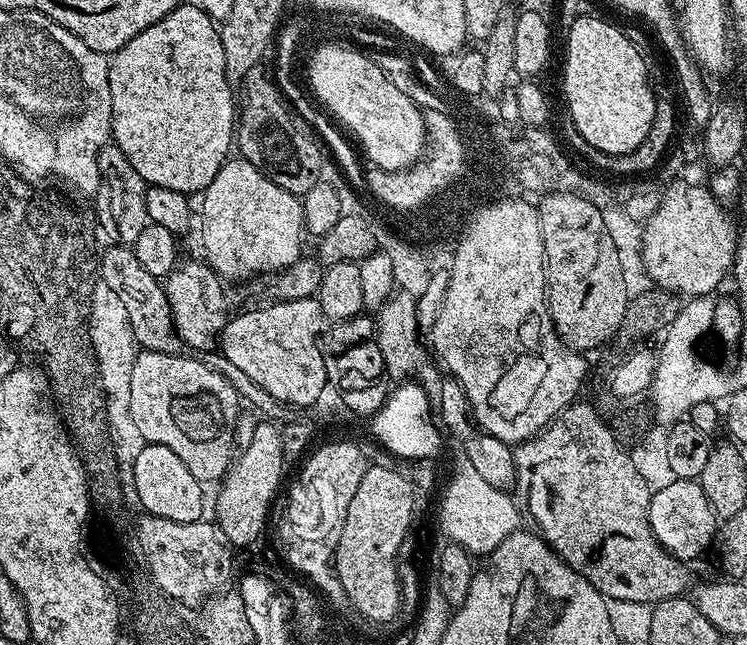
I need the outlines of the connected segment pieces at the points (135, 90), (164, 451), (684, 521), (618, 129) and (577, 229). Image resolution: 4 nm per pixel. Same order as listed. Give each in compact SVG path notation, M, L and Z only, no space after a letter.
M181 3L180 7L174 9L170 14L166 14L154 26L142 30L126 46L122 46L111 57L108 65L108 77L110 78L110 106L112 107L112 140L120 147L122 154L130 158L130 166L138 170L138 174L143 178L145 185L166 186L166 190L178 190L185 194L203 193L205 188L214 182L214 174L223 166L224 161L229 159L234 148L234 123L238 118L238 104L234 99L233 85L229 84L226 78L226 54L222 54L222 42L220 41L220 29L217 21L204 12L202 7Z
M145 443L131 461L130 471L141 499L141 509L149 516L170 518L170 522L194 522L204 513L204 492L201 482L186 470L182 458L166 446Z
M669 479L665 489L658 489L652 493L652 501L648 507L648 517L652 533L664 549L671 552L677 560L693 562L704 551L713 547L718 517L706 502L706 494L702 494L702 486L696 480Z
M584 16L578 18L573 25L568 26L566 34L568 34L568 53L564 56L564 100L568 103L572 124L576 127L576 132L581 136L581 141L584 144L601 144L607 152L625 152L639 136L644 136L647 122L654 120L656 106L652 103L652 96L648 96L648 88L644 88L644 64L640 64L640 56L636 56L632 44L628 44L627 36L620 36L620 32L616 32L616 24L614 26L600 24L600 20L595 20L591 16Z
M575 192L546 195L538 211L552 324L569 348L587 352L612 336L614 338L626 314L626 286L629 281L620 265L617 237L606 226L603 211L587 197Z

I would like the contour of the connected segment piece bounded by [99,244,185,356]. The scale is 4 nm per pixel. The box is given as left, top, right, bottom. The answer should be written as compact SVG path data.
M116 244L107 247L100 258L99 276L102 277L105 289L109 293L111 291L122 303L121 311L129 320L134 341L141 349L175 356L185 351L184 343L172 325L168 296L164 292L163 283L148 270L141 268L130 248L121 250Z

